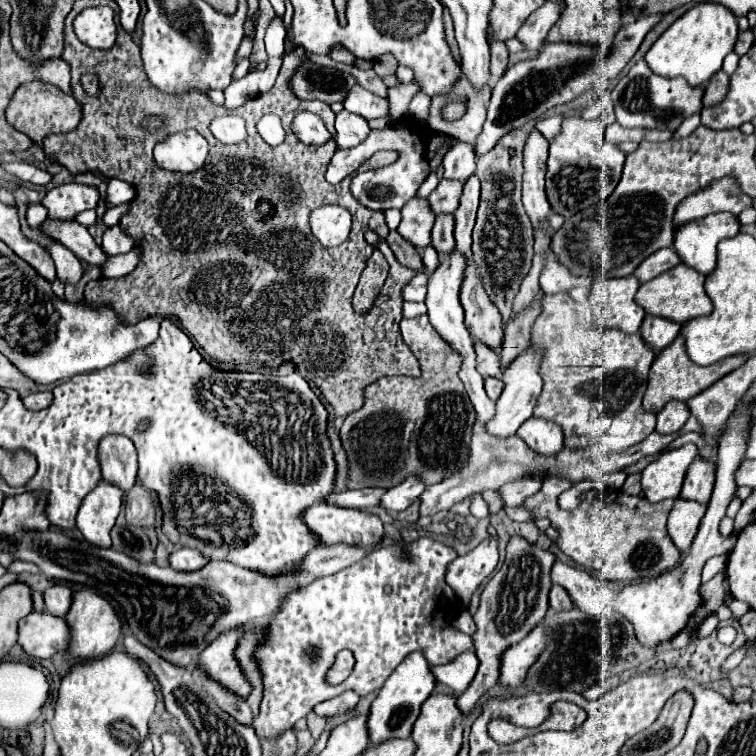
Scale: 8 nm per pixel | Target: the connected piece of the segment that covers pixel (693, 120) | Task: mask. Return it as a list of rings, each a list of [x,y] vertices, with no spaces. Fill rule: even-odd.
[[[700,114],[696,116],[690,116],[688,120],[684,120],[684,124],[680,124],[680,128],[674,132],[674,140],[682,140],[682,138],[688,138],[696,128],[700,126]]]

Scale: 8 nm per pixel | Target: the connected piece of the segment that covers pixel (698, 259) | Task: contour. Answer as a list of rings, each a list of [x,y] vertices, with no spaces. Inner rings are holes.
[[[726,212],[712,214],[704,220],[694,220],[692,224],[678,228],[674,234],[674,248],[684,264],[690,264],[694,270],[708,276],[716,270],[718,242],[734,238],[738,232],[740,222],[736,216]]]

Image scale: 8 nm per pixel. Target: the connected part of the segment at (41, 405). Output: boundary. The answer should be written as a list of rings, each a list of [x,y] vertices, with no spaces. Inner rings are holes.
[[[34,392],[34,394],[26,396],[26,398],[22,398],[22,402],[24,402],[24,406],[28,410],[44,410],[44,408],[48,408],[52,404],[52,400],[54,400],[52,392]]]

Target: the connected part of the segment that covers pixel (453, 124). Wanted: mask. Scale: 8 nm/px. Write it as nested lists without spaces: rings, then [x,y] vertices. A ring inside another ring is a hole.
[[[462,76],[460,84],[456,84],[456,90],[452,90],[454,96],[436,96],[432,98],[432,110],[430,110],[430,118],[428,118],[428,128],[432,128],[432,132],[440,132],[440,134],[448,134],[456,140],[462,142],[476,142],[478,132],[482,130],[482,124],[486,120],[486,104],[488,104],[488,96],[490,96],[490,88],[484,92],[476,92],[468,80]],[[462,98],[466,102],[466,112],[462,118],[458,120],[444,120],[442,116],[442,106],[446,106],[448,102],[454,102]]]

